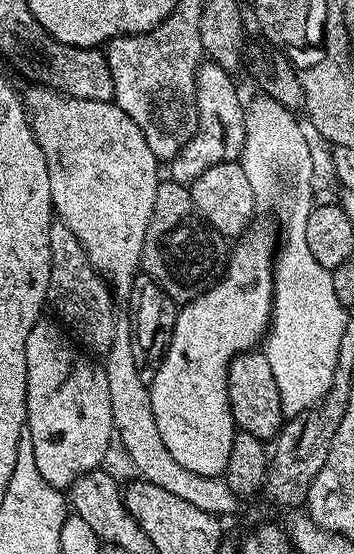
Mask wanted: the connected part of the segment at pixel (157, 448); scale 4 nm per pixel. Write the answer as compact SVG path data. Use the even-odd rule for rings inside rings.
M118 320L114 342L109 353L103 357L103 368L107 375L107 387L111 387L111 415L115 437L118 442L121 440L130 461L141 472L138 473L140 480L155 483L155 487L163 487L163 491L171 491L171 495L194 504L201 511L218 515L235 512L239 498L226 481L221 477L195 475L195 471L179 467L179 463L175 463L171 456L171 451L167 451L155 423L155 411L151 411L149 386L143 383L143 379L139 379L139 371L135 371L131 325L128 320Z

